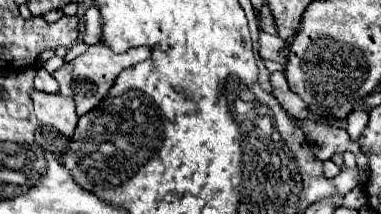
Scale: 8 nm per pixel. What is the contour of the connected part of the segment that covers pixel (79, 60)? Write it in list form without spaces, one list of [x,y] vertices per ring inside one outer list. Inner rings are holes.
[[[96,43],[84,55],[78,55],[74,61],[64,63],[52,75],[56,77],[56,81],[60,85],[60,95],[72,97],[76,101],[76,113],[86,115],[88,111],[92,111],[108,95],[108,91],[112,89],[116,77],[124,69],[128,69],[128,67],[140,63],[140,61],[146,61],[150,57],[150,53],[152,53],[150,47],[134,47],[134,49],[128,49],[124,53],[114,53],[108,45]]]

